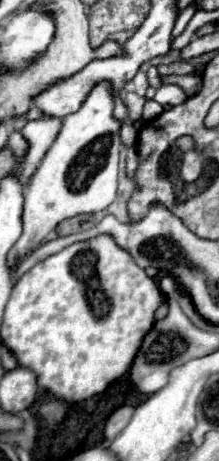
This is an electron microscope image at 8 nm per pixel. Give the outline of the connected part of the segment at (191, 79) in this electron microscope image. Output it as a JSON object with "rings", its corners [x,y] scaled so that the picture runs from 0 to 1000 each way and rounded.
{"rings":[[[776,161],[776,165],[740,165],[740,182],[813,182],[849,195],[858,208],[895,204],[895,195],[913,195],[922,187],[922,169],[913,165],[804,165],[804,161]]]}

